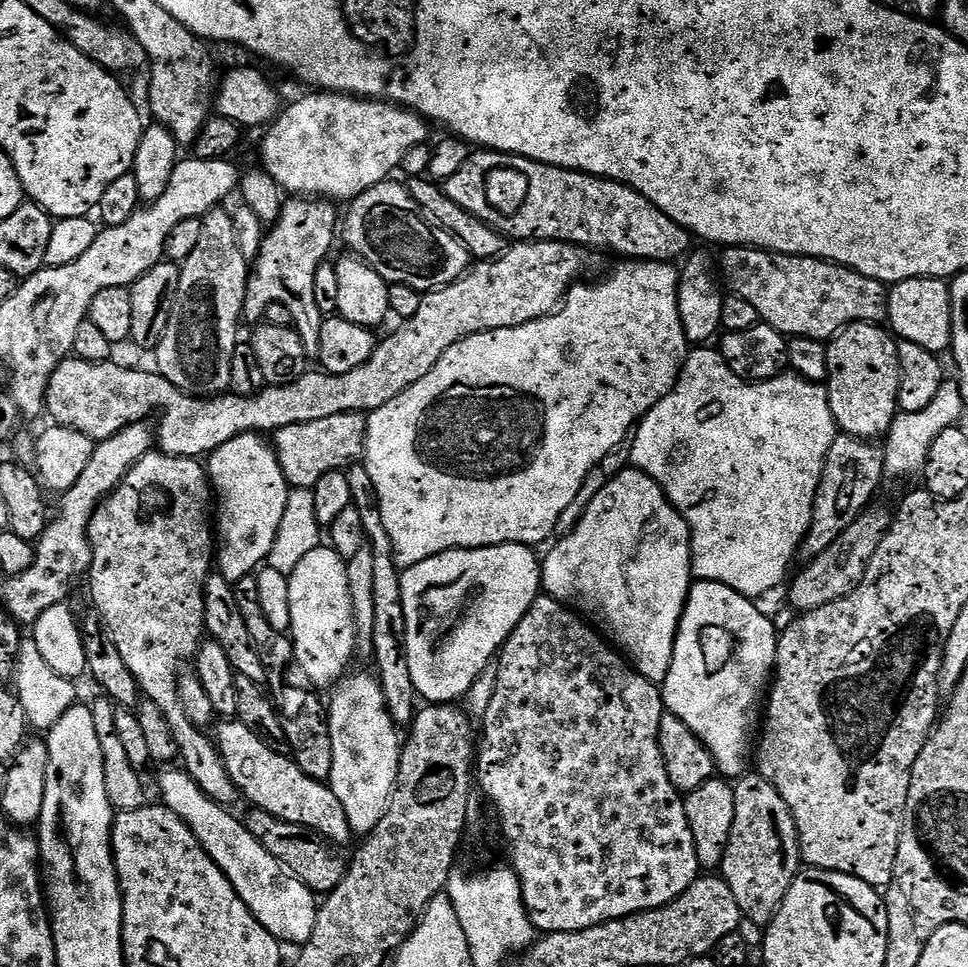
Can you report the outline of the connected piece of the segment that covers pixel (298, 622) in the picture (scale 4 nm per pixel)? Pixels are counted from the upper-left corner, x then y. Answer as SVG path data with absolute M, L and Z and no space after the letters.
M331 546L310 550L288 577L290 586L290 635L298 666L317 689L331 689L349 671L352 651L358 648L356 619L350 606L346 582L347 563Z

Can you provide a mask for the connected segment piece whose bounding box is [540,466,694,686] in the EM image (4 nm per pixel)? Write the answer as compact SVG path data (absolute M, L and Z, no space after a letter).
M625 466L617 476L609 475L604 481L602 490L598 490L598 494L594 494L590 506L586 506L586 514L582 514L580 521L565 536L559 537L555 542L557 544L545 556L542 556L540 582L543 591L547 595L553 596L558 603L575 610L581 617L587 618L589 621L596 620L592 621L595 627L623 653L633 669L638 674L642 674L642 678L646 678L654 685L663 685L664 679L670 674L676 645L676 631L680 629L684 604L688 601L688 591L692 589L694 577L692 574L692 536L688 524L681 518L676 507L668 501L666 494L658 486L658 482L654 482L654 478L650 478L645 472L639 472L631 466Z

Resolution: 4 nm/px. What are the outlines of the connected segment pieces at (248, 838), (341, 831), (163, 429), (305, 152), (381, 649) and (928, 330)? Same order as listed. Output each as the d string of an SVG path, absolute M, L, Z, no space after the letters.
M172 770L161 771L164 773L160 776L159 799L163 807L178 814L178 818L182 818L186 826L190 826L190 830L198 838L206 854L214 858L214 862L222 870L222 874L226 874L230 886L234 886L238 898L246 902L254 918L258 918L261 926L275 940L285 945L303 946L306 942L310 942L310 934L314 934L316 921L317 893L310 891L293 872L287 872L278 862L278 858L274 858L274 854L270 854L270 850L266 850L266 846L262 846L262 842L258 842L258 838L250 834L247 823L240 821L239 824L229 809L223 808L221 804L215 804L188 777L187 772L168 771Z
M228 718L220 722L220 725L218 724L215 725L216 732L214 731L216 749L220 751L220 758L224 761L230 778L240 787L241 797L247 803L249 800L252 808L261 808L266 814L274 814L274 818L279 820L289 820L311 828L312 831L320 833L325 840L336 846L348 844L354 840L350 822L346 822L346 810L342 810L342 802L338 802L338 798L334 798L334 790L329 788L325 781L315 780L302 774L302 770L298 770L296 763L284 752L276 752L270 746L266 746L266 742L262 742L253 732L246 730L246 726L239 720Z
M530 240L516 242L505 247L499 256L473 263L464 275L459 276L452 284L444 288L434 288L431 292L421 295L421 305L418 312L409 320L403 321L397 332L377 343L374 354L366 362L346 374L330 374L323 370L305 371L294 382L289 384L274 384L265 386L252 396L237 396L221 394L202 397L189 396L187 392L178 390L169 380L155 371L139 372L136 368L119 368L112 360L102 362L86 362L75 358L66 358L48 377L48 387L44 390L44 407L47 415L52 415L61 428L73 428L86 434L93 442L99 442L118 434L132 423L147 421L151 412L160 411L160 425L155 425L154 440L159 451L171 456L191 456L204 458L216 452L226 442L239 436L249 434L275 434L286 426L298 426L306 422L314 422L318 418L330 418L330 414L343 412L359 412L367 414L386 406L402 390L414 386L442 358L446 350L467 336L482 334L490 330L502 330L522 326L526 322L540 320L551 316L561 307L567 297L569 288L581 279L580 276L588 268L589 249L580 248L577 244L563 244L557 240Z
M323 90L309 93L289 108L287 105L267 125L260 144L263 171L269 172L276 185L293 197L351 202L368 188L389 179L392 171L403 165L406 150L429 143L429 121L399 104Z
M363 463L348 465L346 475L350 482L350 498L352 507L362 514L364 539L374 556L374 630L372 631L371 655L376 655L376 668L380 689L392 721L397 726L411 725L412 717L418 711L416 687L410 678L410 666L404 649L406 638L406 614L402 610L402 575L396 567L396 558L392 555L390 536L386 534L386 526L382 522L382 510L378 502L378 494L370 482L370 474Z
M929 276L910 278L891 285L888 288L886 324L900 340L914 342L914 346L922 346L922 350L947 353L952 343L949 285L944 280L935 280Z

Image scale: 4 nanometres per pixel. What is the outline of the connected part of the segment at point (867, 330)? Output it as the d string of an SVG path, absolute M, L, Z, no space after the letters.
M867 322L849 324L832 337L828 344L828 405L843 435L876 442L893 431L900 389L896 346L897 341L881 325Z

